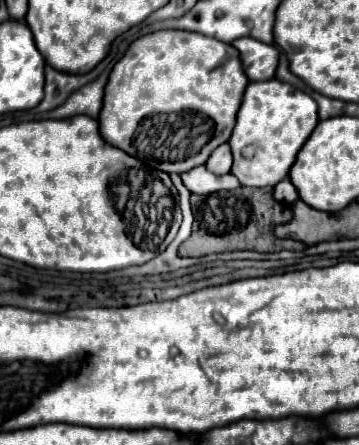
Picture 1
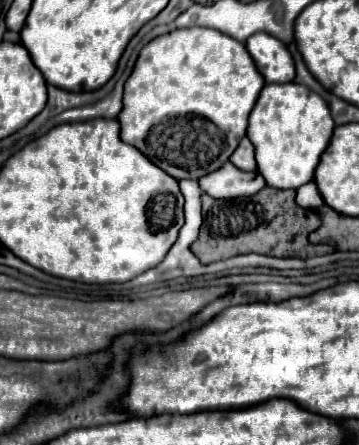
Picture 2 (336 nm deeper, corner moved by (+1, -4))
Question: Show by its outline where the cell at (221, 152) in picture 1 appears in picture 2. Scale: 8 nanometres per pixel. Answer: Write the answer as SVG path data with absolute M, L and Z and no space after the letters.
M244 138L236 152L232 154L232 164L236 164L240 170L256 170L256 160L254 160L254 146L248 138Z

